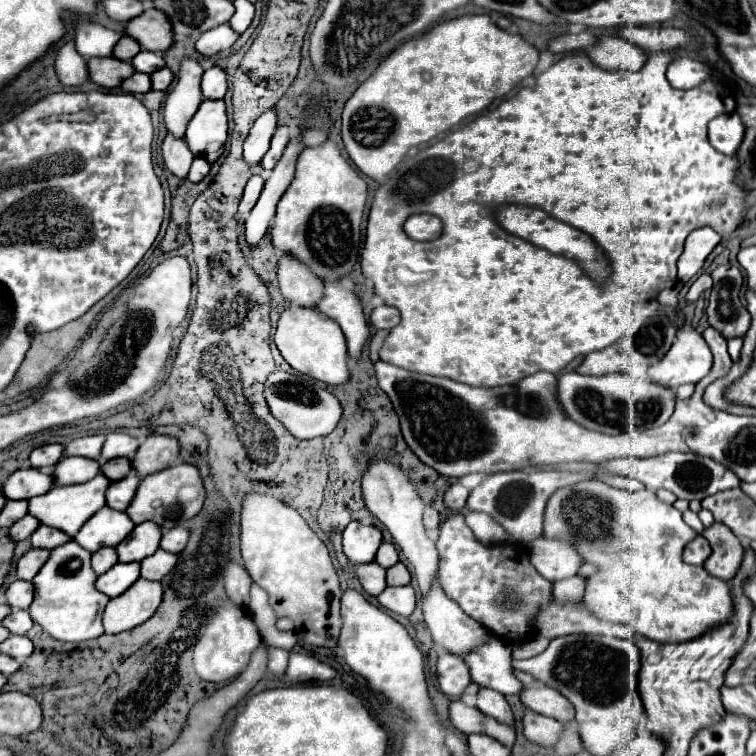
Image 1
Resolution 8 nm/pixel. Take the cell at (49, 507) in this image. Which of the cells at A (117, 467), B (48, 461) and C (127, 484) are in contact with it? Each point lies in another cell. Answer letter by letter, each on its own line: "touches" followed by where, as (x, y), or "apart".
A: touches (106, 476)
B: apart
C: touches (105, 493)

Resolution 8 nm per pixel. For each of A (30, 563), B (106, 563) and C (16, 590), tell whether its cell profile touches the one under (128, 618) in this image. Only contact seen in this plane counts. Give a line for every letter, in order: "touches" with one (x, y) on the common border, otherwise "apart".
A: apart
B: apart
C: apart

